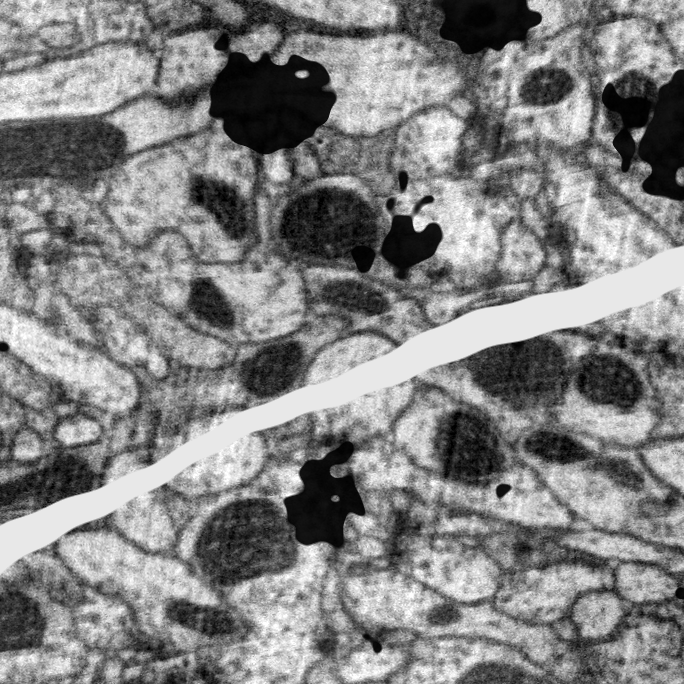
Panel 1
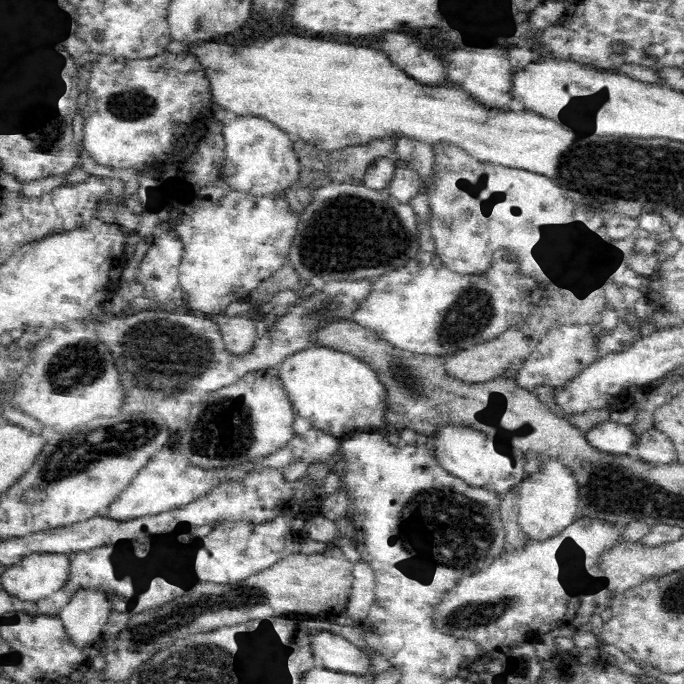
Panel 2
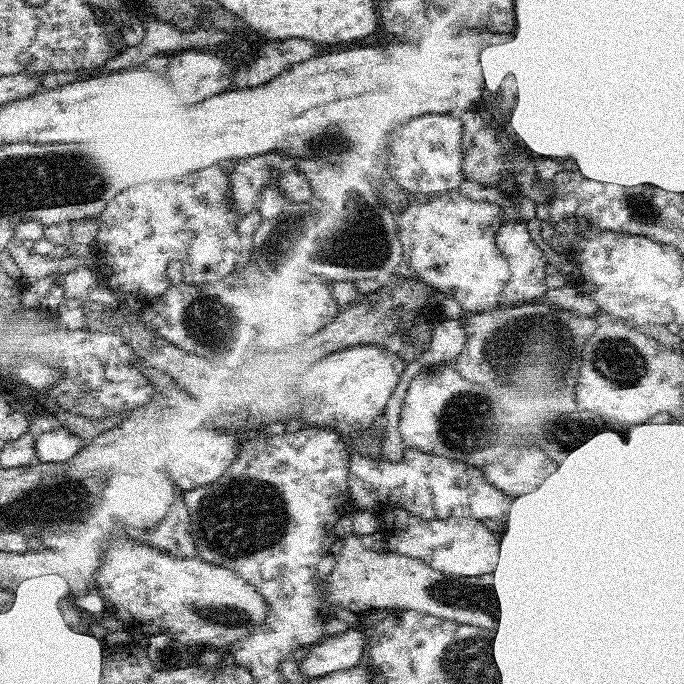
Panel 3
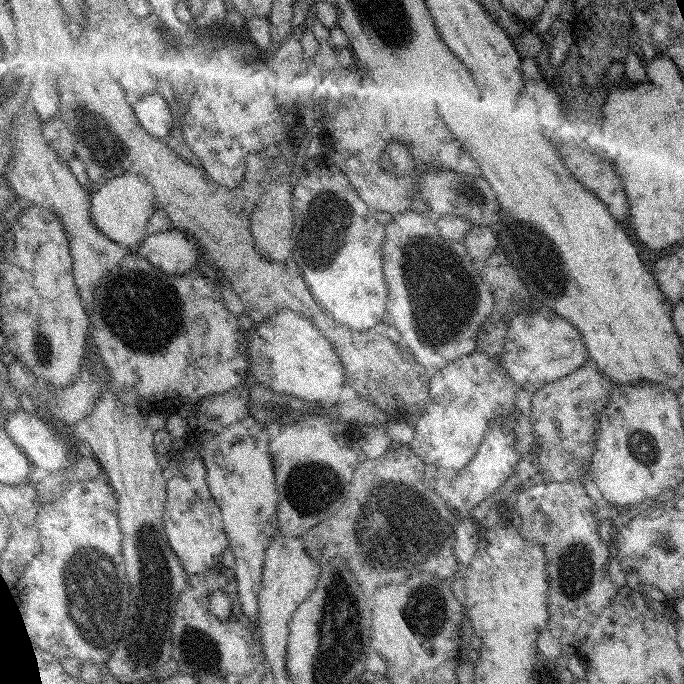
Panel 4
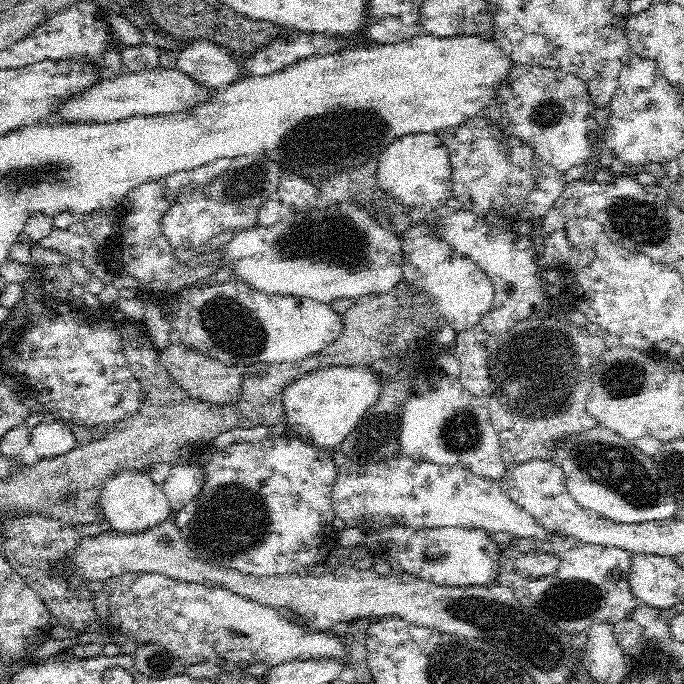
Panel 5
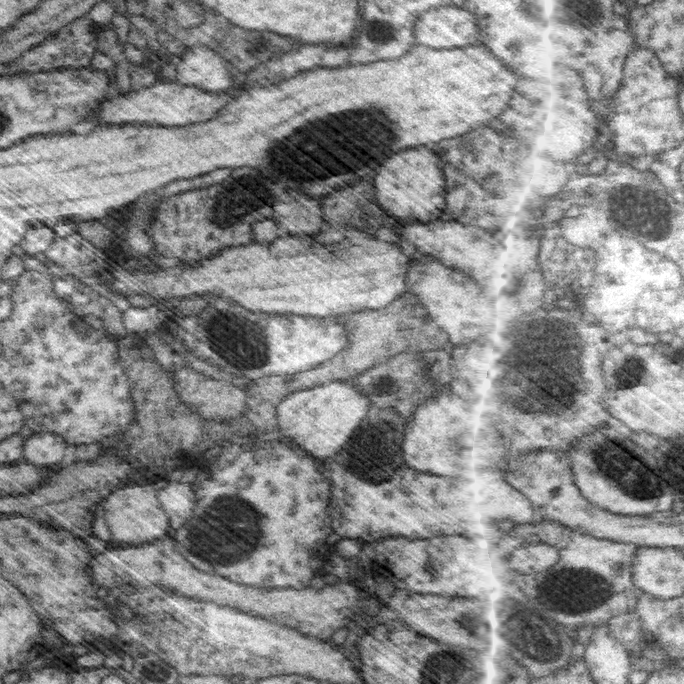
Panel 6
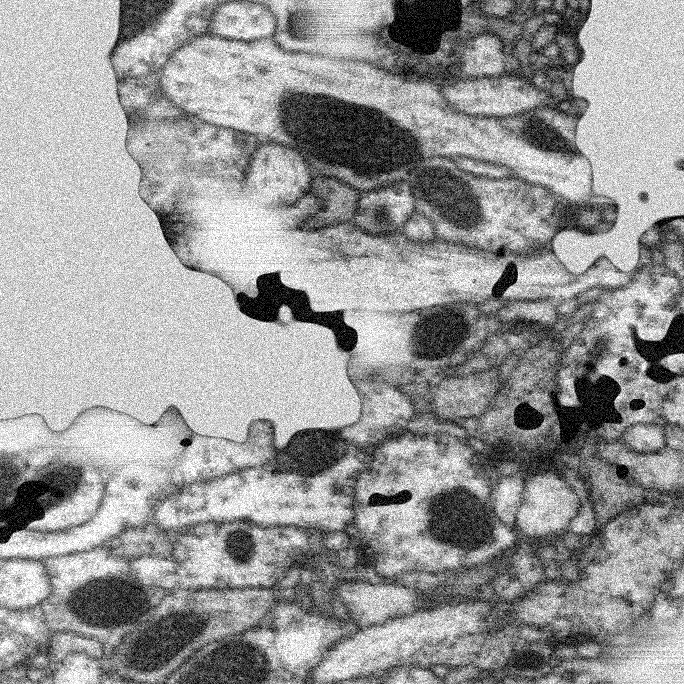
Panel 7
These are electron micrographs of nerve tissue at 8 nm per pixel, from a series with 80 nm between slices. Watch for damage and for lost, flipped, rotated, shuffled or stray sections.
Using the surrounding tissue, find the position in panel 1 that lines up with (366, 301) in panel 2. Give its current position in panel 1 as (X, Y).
(314, 295)

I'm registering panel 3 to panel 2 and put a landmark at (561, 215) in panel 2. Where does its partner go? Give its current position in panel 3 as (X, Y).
(116, 223)

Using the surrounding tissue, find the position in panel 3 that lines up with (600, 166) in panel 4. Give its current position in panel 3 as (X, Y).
(267, 53)

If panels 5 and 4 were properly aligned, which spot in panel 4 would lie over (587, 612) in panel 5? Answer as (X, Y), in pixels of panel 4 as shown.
(193, 672)

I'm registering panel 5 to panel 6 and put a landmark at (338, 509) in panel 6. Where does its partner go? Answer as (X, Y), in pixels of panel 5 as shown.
(339, 499)

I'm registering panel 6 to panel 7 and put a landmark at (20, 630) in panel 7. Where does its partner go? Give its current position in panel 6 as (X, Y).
(664, 620)

